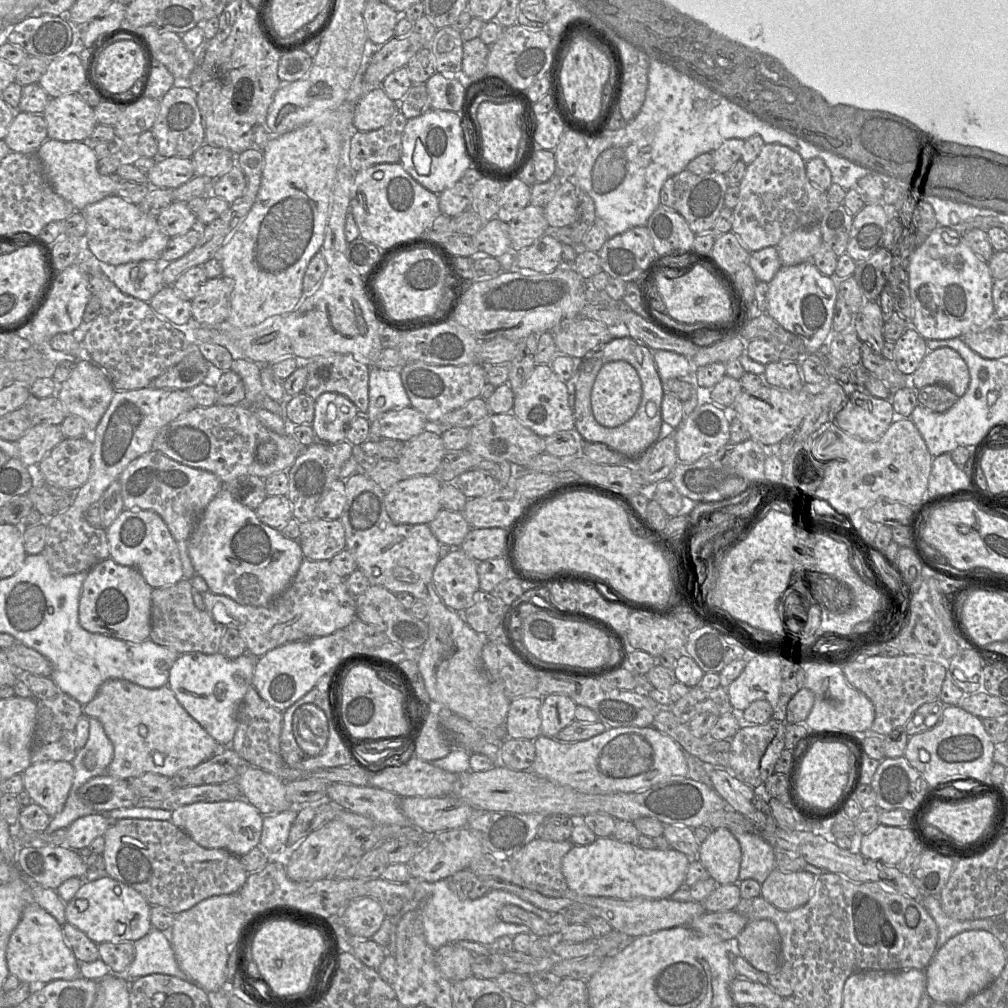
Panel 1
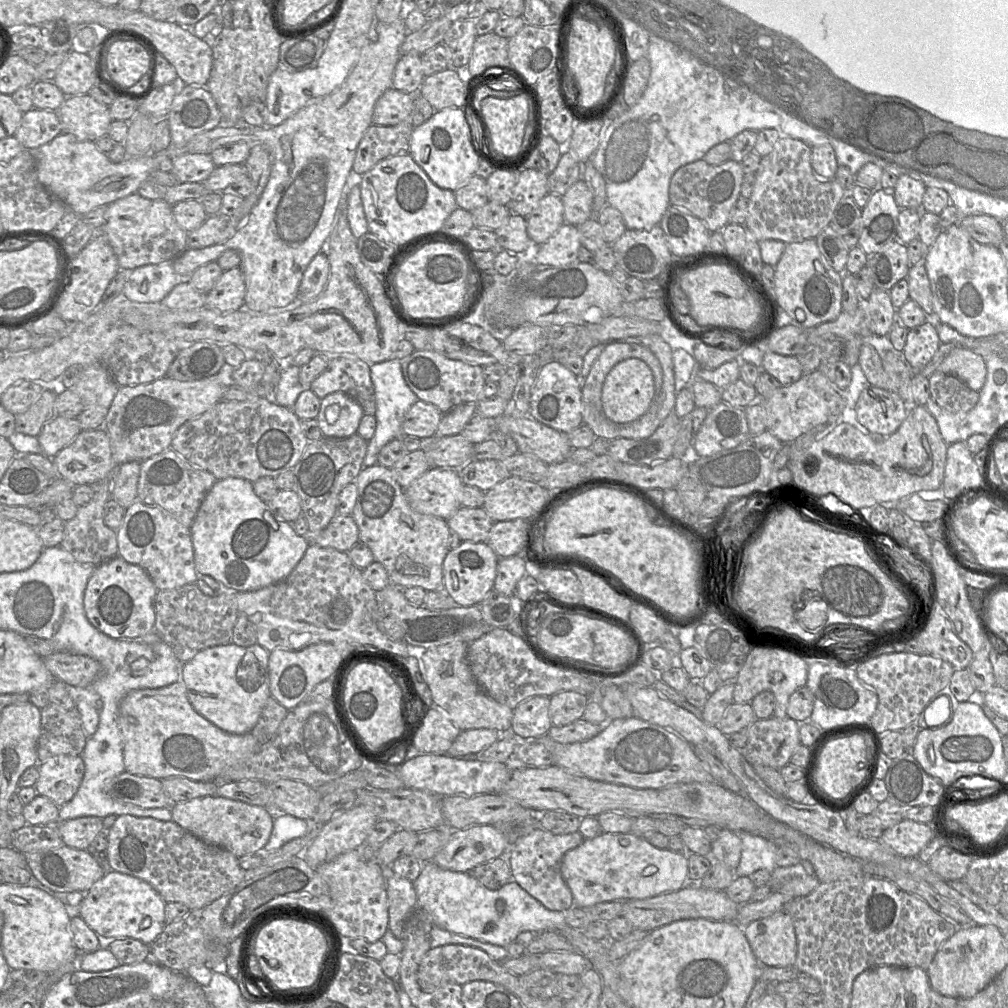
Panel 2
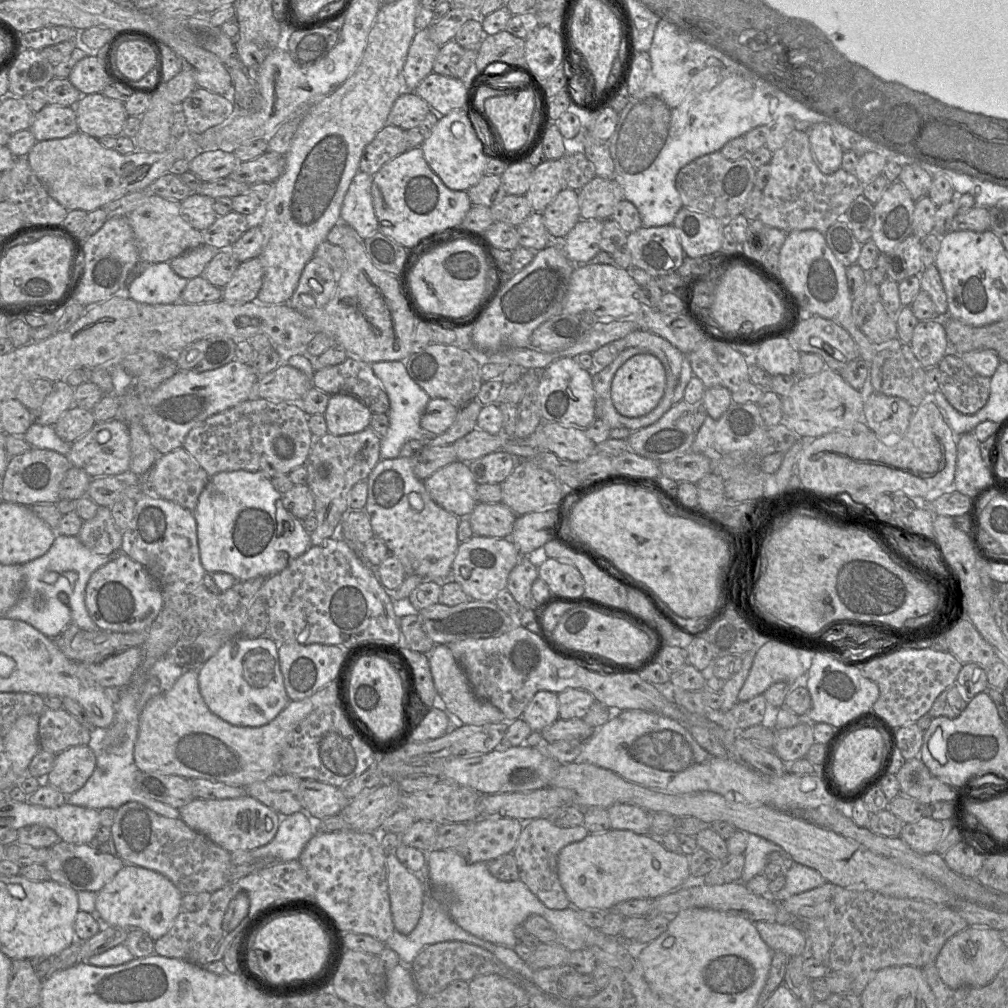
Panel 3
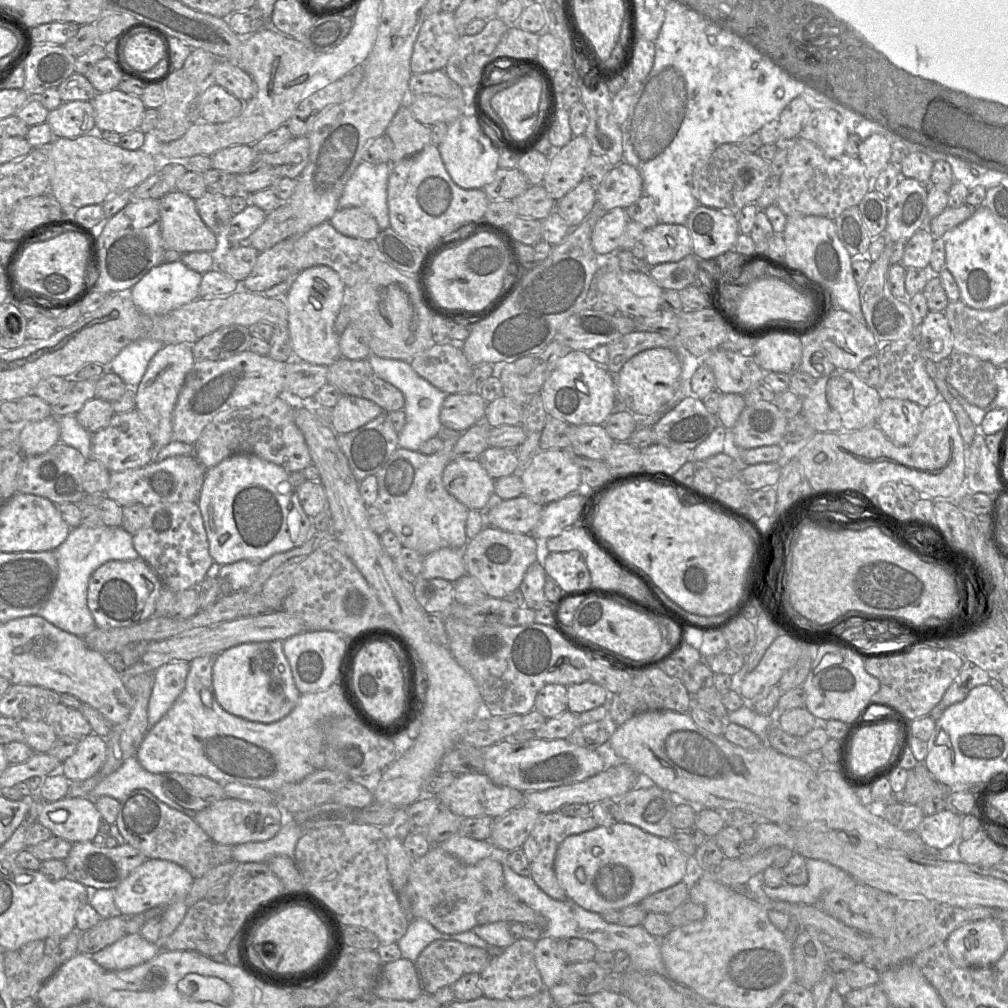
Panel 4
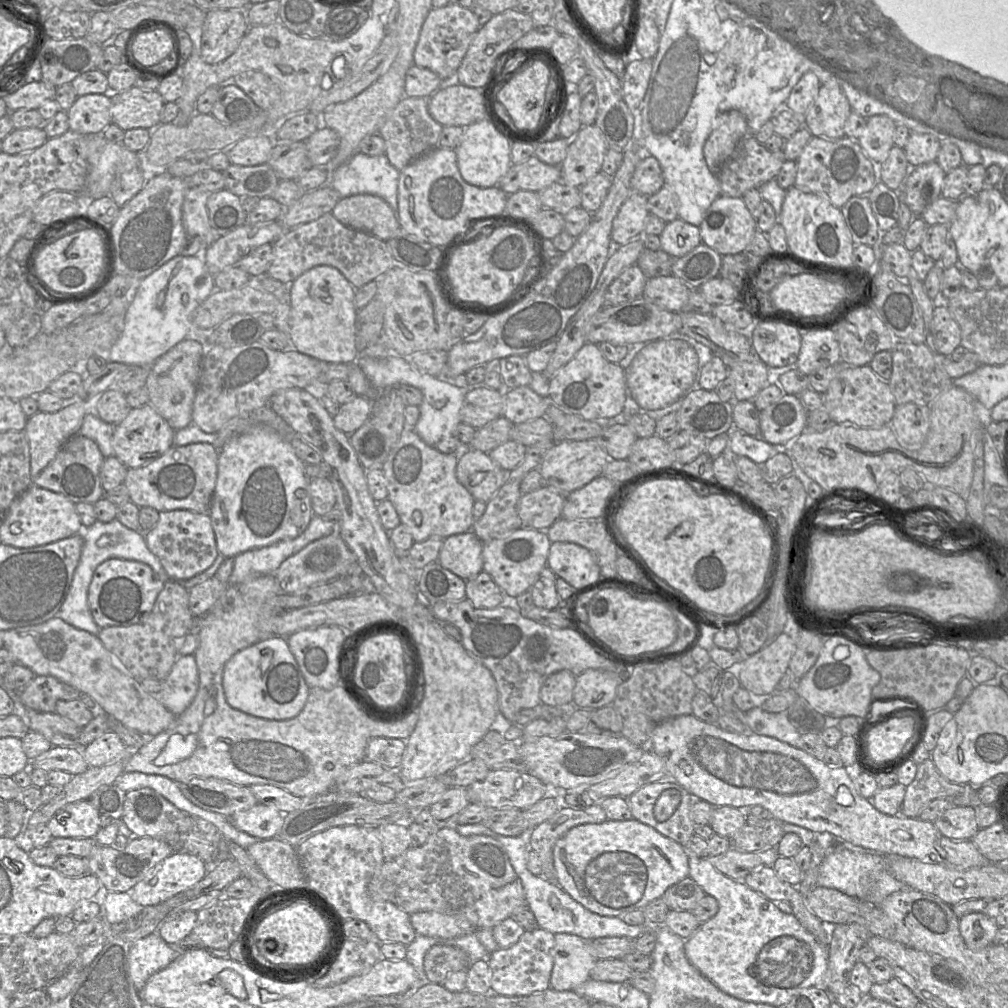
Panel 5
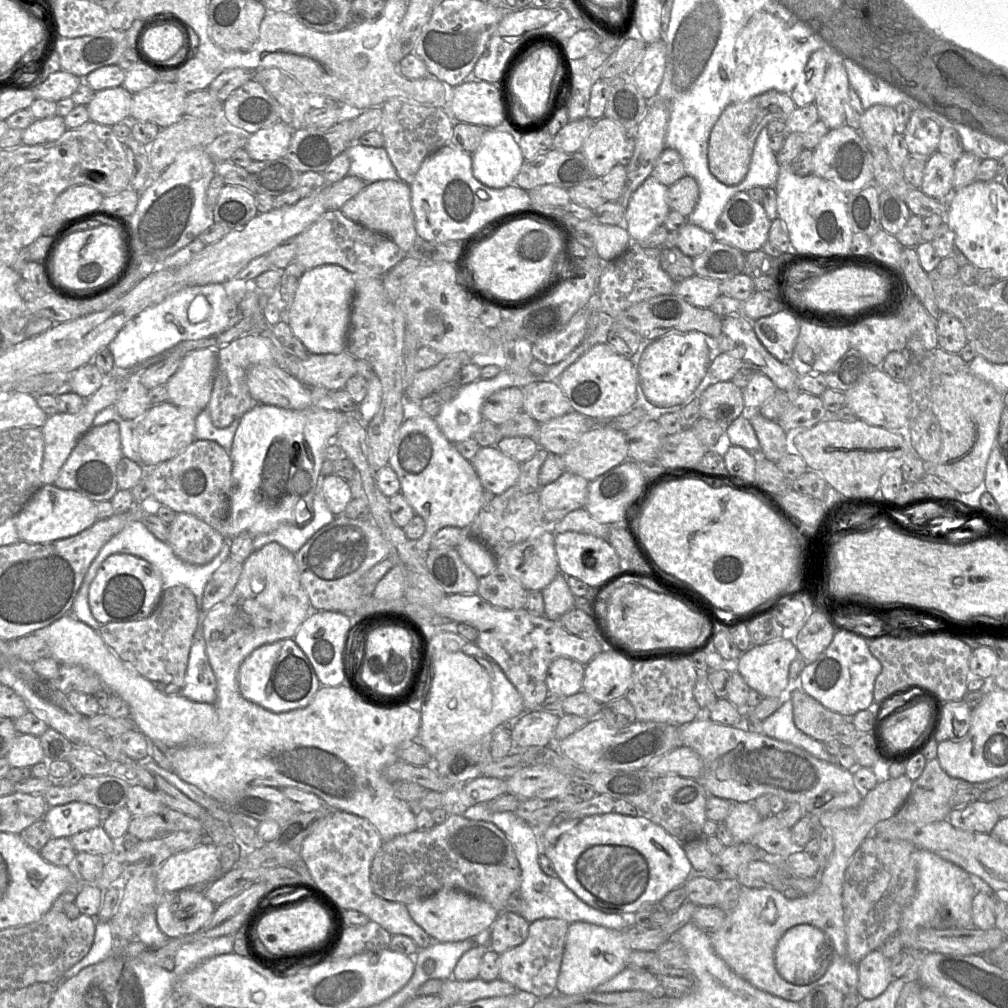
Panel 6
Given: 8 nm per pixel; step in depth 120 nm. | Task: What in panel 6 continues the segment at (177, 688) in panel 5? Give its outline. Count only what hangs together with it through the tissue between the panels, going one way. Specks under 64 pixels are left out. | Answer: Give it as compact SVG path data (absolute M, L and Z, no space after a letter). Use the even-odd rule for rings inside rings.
M194 640L180 694L194 702L213 704L216 700L216 687L216 678L207 657L205 641Z

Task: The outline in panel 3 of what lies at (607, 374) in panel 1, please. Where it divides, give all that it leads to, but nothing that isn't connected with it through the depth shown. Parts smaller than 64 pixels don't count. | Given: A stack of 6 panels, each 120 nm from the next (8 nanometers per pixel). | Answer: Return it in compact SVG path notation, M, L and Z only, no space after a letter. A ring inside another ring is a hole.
M638 354L629 358L615 373L611 383L611 399L617 412L629 418L651 412L660 402L666 384L661 361L653 354Z

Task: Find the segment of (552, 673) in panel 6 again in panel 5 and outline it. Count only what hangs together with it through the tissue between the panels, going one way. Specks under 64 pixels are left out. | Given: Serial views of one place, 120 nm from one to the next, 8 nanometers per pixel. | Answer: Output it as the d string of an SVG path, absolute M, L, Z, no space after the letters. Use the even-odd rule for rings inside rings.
M560 670L551 674L541 687L541 703L558 706L572 702L575 684L576 675L569 670Z

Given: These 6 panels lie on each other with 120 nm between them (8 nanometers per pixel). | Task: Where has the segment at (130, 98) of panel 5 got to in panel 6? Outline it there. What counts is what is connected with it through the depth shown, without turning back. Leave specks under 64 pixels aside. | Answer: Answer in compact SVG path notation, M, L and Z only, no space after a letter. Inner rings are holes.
M155 82L133 94L130 107L132 122L152 122L160 128L182 120L188 93L175 82Z

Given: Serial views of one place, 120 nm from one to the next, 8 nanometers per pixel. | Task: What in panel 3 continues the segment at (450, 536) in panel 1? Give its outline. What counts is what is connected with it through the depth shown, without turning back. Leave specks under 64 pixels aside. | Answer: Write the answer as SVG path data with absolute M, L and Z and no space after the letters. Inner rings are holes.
M477 503L467 516L475 536L509 537L517 515L503 503Z

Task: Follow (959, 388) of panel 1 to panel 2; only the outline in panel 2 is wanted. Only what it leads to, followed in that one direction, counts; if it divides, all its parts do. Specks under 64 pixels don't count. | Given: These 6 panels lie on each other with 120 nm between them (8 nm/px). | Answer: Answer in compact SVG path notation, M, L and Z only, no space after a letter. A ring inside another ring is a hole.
M964 347L952 350L941 361L937 371L959 378L975 391L981 390L987 376L984 359L975 351Z

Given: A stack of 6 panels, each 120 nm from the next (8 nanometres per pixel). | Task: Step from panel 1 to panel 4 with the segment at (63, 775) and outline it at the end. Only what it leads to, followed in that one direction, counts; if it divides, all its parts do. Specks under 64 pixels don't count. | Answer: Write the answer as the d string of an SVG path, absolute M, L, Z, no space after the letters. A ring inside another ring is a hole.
M91 733L83 738L75 752L62 762L60 770L71 783L84 781L95 775L106 759L106 741Z

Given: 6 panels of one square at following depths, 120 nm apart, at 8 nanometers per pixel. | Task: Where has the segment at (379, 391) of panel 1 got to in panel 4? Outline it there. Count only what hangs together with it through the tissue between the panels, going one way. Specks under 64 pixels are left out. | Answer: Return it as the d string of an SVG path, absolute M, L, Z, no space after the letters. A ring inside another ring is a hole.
M370 355L367 360L379 378L392 384L403 393L405 397L403 411L406 416L406 424L399 432L398 446L407 450L418 451L425 441L437 436L443 429L440 411L447 394L419 376L409 361L382 358L376 355Z

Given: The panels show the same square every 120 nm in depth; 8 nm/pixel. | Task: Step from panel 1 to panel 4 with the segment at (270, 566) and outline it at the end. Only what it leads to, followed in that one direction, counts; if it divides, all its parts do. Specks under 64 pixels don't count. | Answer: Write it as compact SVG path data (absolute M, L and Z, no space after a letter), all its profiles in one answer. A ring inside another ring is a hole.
M234 454L207 469L196 503L203 518L210 555L221 566L240 560L263 562L274 554L303 545L312 532L312 520L299 502L289 481L289 472L253 454Z

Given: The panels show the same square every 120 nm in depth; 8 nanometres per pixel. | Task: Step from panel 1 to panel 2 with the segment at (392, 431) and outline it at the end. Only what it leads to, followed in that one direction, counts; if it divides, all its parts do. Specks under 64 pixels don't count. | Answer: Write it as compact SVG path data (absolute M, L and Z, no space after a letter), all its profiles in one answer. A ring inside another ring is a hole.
M418 400L404 416L402 434L428 441L434 437L442 416L443 412L438 407Z

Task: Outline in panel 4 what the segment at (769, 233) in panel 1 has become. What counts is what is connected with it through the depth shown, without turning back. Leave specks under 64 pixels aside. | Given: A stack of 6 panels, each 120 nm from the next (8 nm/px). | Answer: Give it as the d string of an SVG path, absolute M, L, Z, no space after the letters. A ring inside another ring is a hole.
M796 137L787 144L788 155L780 175L778 195L775 203L788 216L815 215L834 220L844 210L857 206L869 190L873 180L865 172L858 157L843 153L829 158L811 141Z

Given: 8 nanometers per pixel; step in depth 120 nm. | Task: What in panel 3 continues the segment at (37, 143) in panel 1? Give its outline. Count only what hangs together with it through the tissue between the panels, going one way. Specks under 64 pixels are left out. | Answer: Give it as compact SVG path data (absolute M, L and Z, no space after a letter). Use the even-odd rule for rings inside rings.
M46 105L34 114L29 130L37 142L68 137L79 131L74 107Z

